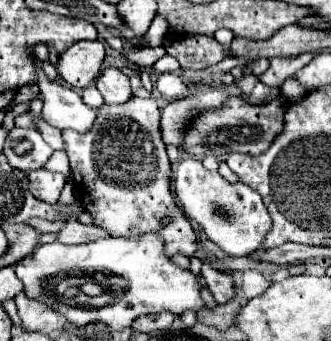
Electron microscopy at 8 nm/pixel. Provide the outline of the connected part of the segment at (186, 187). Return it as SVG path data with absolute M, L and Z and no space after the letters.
M187 158L177 166L175 192L187 218L199 222L207 238L229 256L247 256L257 250L261 240L265 240L265 234L271 230L271 216L255 190L243 182L227 182L219 172L209 172L195 158Z

